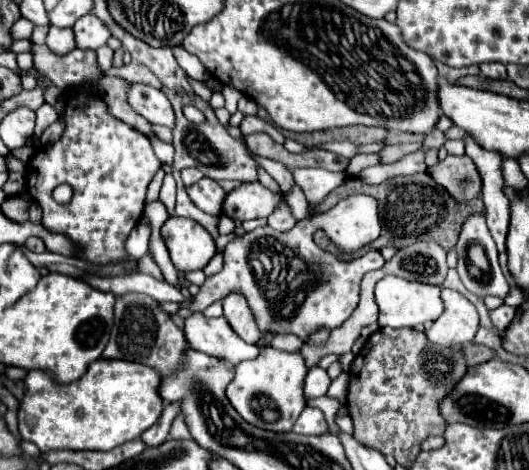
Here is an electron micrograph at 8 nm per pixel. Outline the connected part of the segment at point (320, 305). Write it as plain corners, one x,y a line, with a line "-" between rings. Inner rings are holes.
307,216
287,232
263,226
233,240
225,248
223,270
207,278
199,294
195,294
191,302
181,302
181,308
203,312
209,304
223,300
229,292
241,292
247,298
261,332
291,332
305,340
321,326
341,326
359,304
359,284
363,276
371,270
379,270
385,260
381,252
375,250
353,260
339,260
339,256
325,252
315,244
315,230
319,230
317,216

